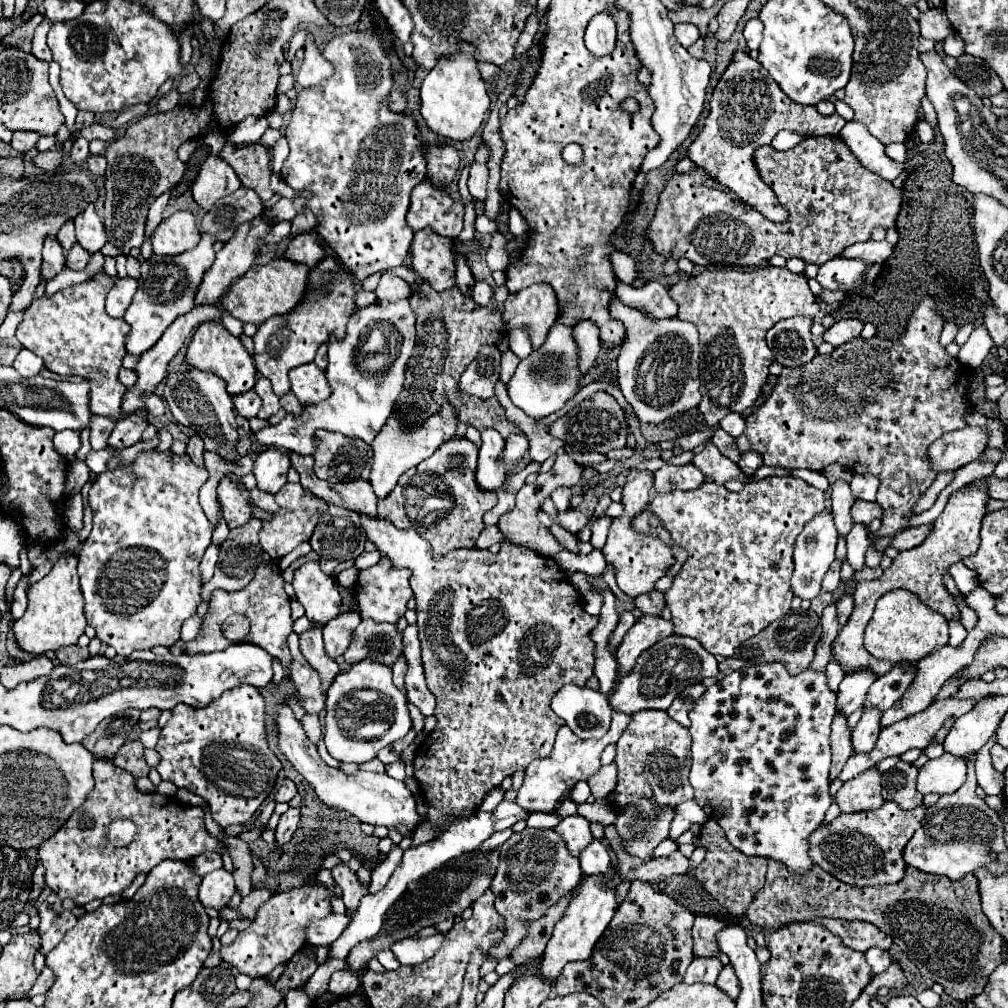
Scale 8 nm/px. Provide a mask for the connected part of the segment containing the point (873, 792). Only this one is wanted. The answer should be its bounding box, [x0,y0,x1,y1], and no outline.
[834,768,884,814]

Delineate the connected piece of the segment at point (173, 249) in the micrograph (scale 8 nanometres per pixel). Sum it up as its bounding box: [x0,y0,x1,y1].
[150,210,200,256]

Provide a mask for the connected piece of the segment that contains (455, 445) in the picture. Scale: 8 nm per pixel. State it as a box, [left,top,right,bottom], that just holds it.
[378,438,496,554]

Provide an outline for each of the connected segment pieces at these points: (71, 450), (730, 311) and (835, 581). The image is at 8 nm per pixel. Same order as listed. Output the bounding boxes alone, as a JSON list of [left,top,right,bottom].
[[54,430,80,460],[670,266,818,416],[822,560,842,594]]

